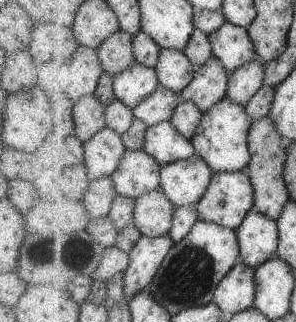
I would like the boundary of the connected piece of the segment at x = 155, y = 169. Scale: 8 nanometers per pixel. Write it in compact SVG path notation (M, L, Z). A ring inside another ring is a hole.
M126 150L122 163L113 173L116 189L120 196L137 200L145 193L161 188L161 163L146 150Z

